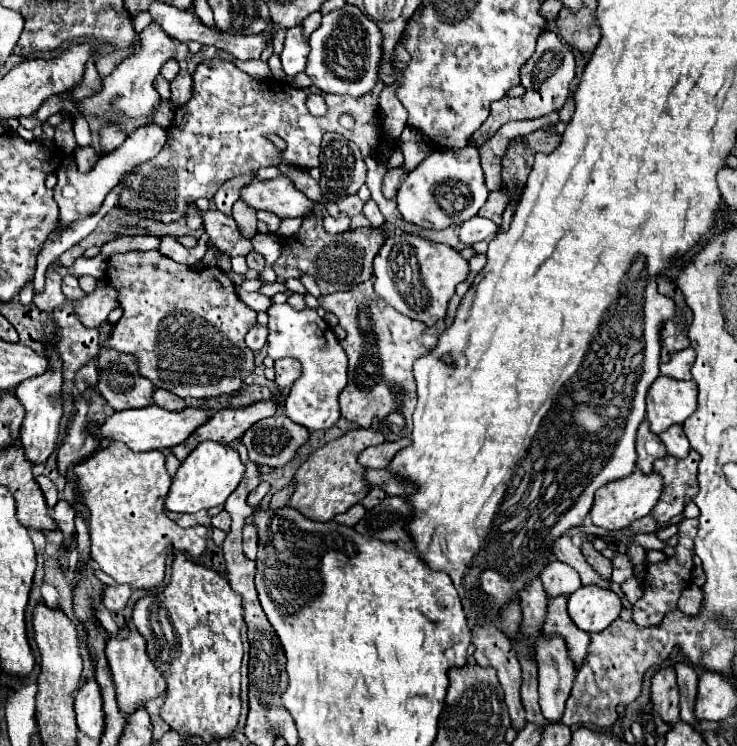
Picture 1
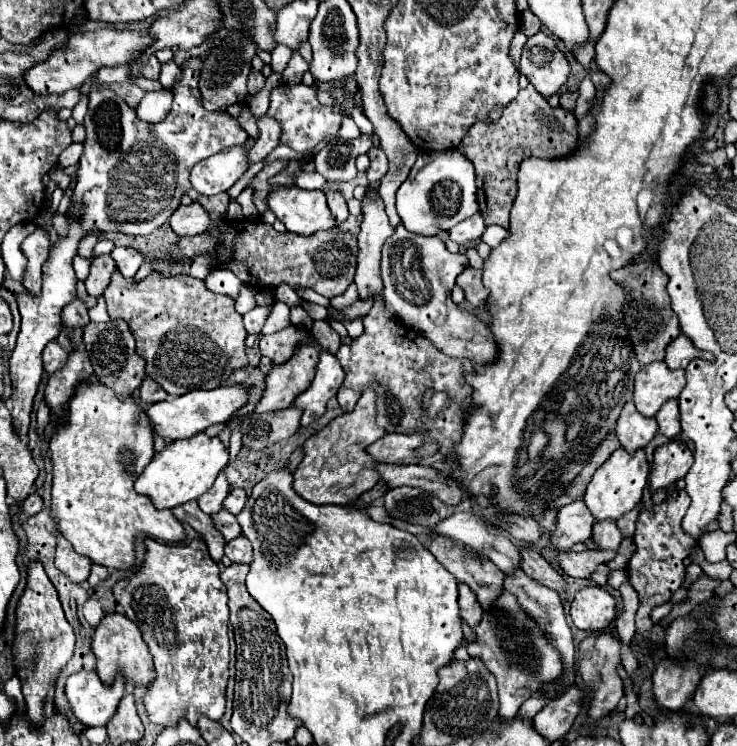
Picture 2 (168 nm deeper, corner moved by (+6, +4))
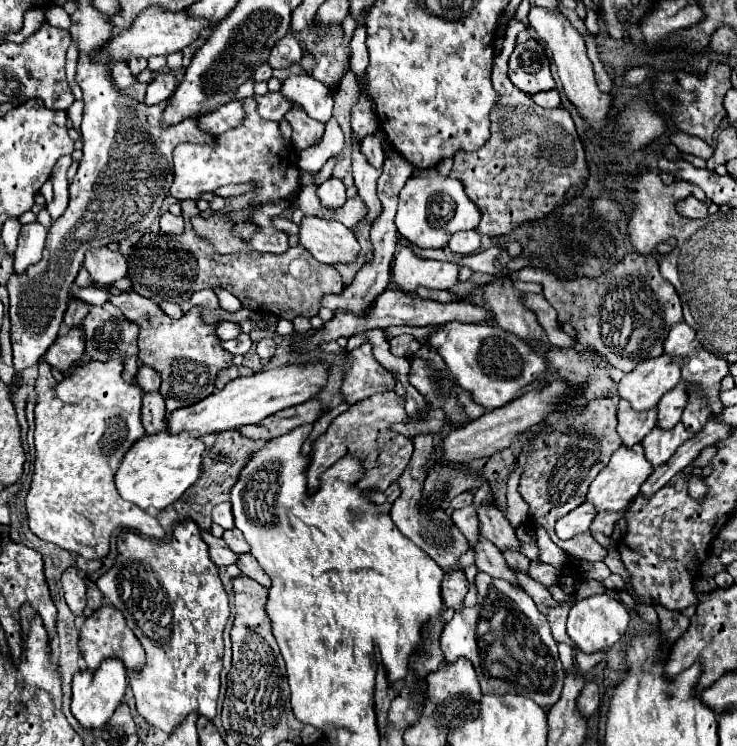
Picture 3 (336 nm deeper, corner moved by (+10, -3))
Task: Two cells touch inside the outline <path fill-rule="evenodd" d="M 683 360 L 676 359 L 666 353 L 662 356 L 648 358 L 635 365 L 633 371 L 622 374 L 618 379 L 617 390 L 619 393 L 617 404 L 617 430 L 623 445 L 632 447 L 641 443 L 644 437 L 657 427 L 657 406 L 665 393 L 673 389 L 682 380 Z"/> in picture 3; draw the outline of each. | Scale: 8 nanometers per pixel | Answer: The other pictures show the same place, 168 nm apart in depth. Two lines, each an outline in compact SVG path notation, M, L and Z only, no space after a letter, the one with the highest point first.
M666 353L648 358L635 365L633 371L618 379L618 398L630 403L638 412L658 406L660 399L682 380L683 360Z
M618 398L617 401L618 434L622 439L623 445L632 447L638 443L641 443L641 441L644 440L644 437L646 437L646 435L648 435L648 433L650 433L654 427L657 427L657 407L638 412L637 410L634 410L632 406L630 406L628 401L621 398Z

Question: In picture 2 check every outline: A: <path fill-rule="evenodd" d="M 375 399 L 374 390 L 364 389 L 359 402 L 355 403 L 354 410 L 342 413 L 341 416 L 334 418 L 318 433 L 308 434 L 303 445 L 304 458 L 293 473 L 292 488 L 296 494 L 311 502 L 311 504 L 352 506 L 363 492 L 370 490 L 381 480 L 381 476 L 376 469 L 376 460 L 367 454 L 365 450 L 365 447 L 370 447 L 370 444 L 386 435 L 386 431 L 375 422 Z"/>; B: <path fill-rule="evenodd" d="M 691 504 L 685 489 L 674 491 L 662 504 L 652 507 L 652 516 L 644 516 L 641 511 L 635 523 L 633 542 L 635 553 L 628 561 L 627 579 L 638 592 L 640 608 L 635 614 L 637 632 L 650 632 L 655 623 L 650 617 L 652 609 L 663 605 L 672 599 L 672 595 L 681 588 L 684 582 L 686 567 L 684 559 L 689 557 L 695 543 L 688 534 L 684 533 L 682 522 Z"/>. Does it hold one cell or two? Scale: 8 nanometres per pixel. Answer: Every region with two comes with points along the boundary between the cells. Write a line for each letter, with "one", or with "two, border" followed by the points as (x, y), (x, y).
A: one
B: one

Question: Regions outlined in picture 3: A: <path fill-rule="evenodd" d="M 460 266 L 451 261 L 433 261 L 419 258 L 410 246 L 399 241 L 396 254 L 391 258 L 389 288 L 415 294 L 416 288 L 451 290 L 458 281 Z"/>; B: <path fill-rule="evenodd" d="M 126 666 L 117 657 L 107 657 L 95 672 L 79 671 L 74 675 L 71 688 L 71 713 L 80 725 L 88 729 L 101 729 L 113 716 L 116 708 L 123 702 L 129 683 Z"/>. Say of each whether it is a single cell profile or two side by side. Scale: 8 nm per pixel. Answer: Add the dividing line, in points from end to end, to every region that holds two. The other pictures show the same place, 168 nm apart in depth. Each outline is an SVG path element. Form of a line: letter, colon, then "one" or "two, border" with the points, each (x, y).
A: one
B: one

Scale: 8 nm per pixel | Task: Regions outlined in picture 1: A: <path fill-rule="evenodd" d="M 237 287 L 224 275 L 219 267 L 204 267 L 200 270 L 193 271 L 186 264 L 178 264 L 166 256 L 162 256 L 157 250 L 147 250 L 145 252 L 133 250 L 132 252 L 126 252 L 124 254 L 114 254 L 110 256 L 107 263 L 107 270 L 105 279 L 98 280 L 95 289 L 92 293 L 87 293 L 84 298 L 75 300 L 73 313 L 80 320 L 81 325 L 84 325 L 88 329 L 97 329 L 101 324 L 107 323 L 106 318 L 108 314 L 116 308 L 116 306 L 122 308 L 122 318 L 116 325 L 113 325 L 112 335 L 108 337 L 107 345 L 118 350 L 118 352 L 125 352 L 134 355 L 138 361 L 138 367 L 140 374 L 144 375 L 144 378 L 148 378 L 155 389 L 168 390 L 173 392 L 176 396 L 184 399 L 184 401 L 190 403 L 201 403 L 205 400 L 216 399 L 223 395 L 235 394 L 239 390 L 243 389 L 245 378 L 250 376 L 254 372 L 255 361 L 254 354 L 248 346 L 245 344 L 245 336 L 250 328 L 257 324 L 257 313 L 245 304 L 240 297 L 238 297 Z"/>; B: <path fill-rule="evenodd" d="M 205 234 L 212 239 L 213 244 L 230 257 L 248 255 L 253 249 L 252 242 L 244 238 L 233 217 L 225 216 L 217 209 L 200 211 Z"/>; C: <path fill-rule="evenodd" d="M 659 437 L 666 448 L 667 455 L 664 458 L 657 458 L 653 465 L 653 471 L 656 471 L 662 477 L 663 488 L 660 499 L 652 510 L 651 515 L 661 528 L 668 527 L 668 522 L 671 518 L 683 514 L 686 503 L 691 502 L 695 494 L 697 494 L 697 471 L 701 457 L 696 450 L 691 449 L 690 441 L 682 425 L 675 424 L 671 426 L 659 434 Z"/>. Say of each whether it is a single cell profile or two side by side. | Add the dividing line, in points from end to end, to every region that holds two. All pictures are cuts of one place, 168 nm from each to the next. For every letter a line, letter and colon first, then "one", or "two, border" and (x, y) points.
A: two, border (105, 279), (116, 291), (119, 305)
B: one
C: two, border (691, 449), (681, 458), (671, 454), (667, 455)

